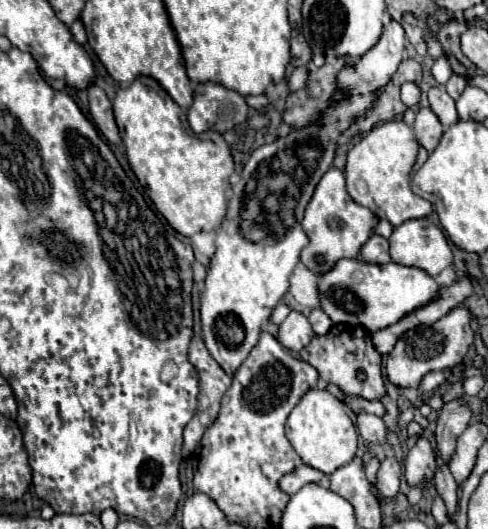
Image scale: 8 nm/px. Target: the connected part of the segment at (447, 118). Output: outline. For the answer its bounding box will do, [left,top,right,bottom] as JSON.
[428,87,458,129]

